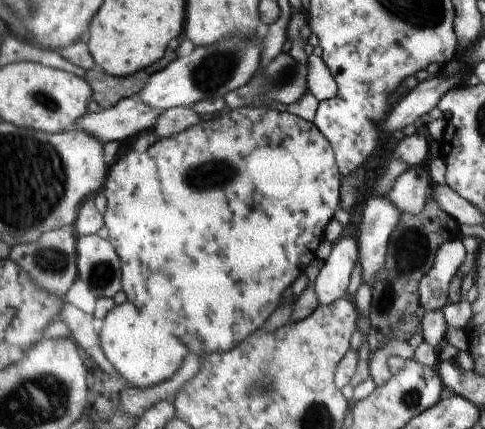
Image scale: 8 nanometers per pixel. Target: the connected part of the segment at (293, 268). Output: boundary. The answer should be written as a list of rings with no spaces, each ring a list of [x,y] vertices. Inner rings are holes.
[[[226,107],[219,115],[200,120],[176,136],[158,139],[144,152],[130,150],[112,168],[108,168],[108,172],[110,180],[107,176],[102,188],[108,198],[108,208],[102,213],[103,224],[108,229],[107,241],[114,246],[122,262],[121,290],[126,293],[127,300],[140,310],[144,320],[152,322],[152,326],[160,332],[170,332],[176,336],[194,355],[232,350],[263,326],[283,301],[284,290],[292,286],[294,280],[318,257],[317,250],[325,239],[326,225],[334,218],[340,204],[342,174],[330,143],[313,122],[305,121],[279,107]]]

